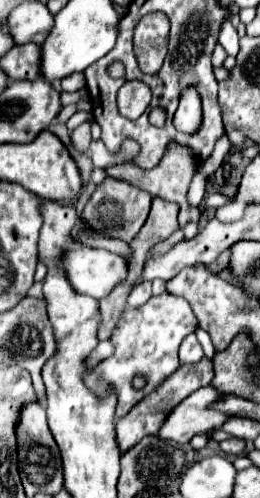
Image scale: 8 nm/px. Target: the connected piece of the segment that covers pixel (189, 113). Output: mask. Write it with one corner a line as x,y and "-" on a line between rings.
187,85
185,89
181,89
173,125
183,133
195,133
197,125
201,125
201,95
197,87

